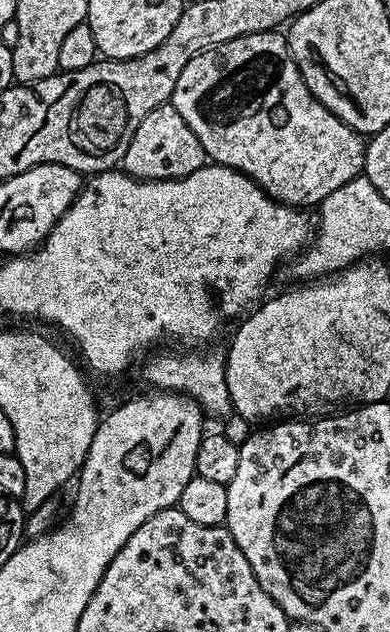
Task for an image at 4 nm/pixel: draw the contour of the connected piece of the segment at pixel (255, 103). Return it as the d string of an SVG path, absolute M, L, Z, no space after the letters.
M265 30L261 34L244 34L199 52L179 72L171 104L187 120L191 132L199 136L206 159L246 174L263 192L287 206L316 207L335 188L343 188L365 169L366 139L315 100L291 56L284 33Z

